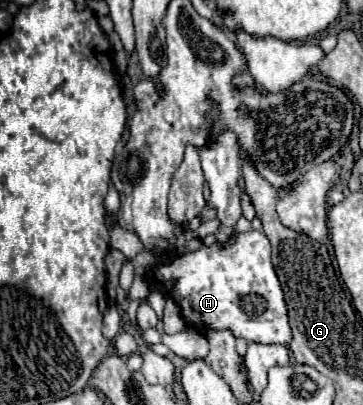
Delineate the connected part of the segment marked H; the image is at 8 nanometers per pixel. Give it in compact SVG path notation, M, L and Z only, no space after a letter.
M236 231L228 237L226 245L214 241L210 247L200 245L196 251L168 253L146 271L146 281L152 289L174 293L184 321L202 333L208 329L228 329L234 337L242 337L248 343L288 345L292 331L270 251L272 245L262 231Z

